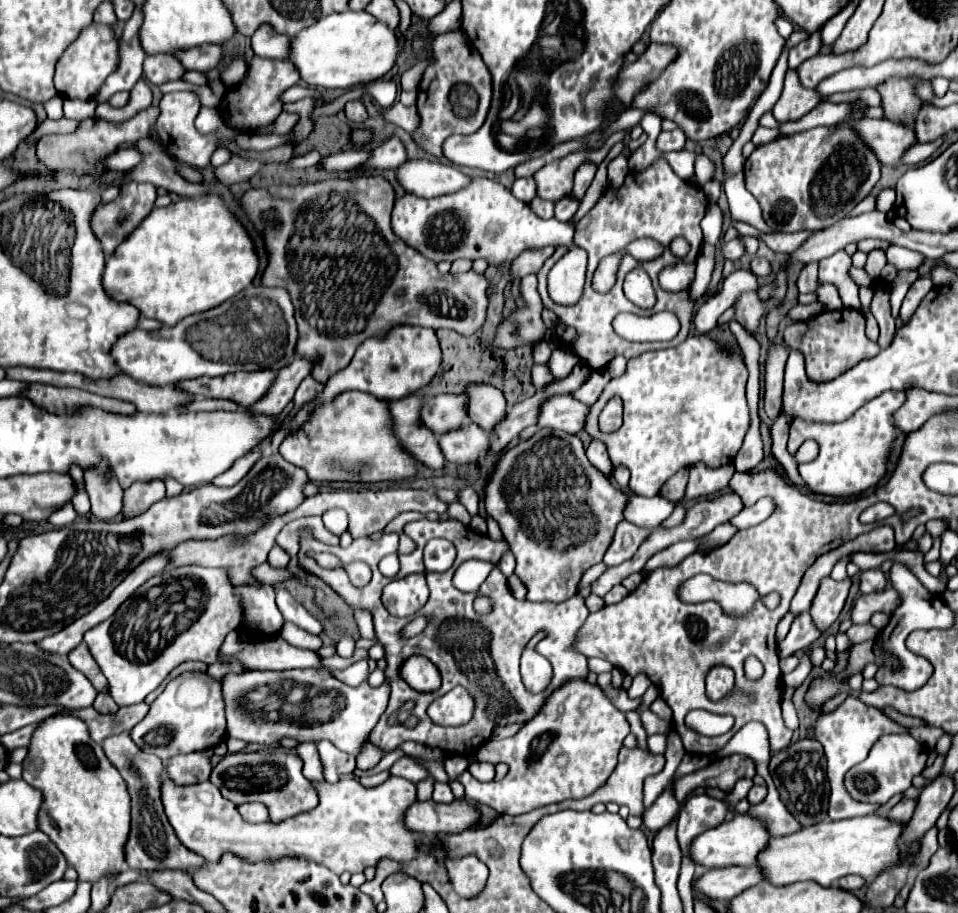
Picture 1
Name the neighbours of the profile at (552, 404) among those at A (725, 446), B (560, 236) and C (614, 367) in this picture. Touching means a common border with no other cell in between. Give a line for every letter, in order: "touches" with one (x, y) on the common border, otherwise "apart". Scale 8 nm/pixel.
A: touches (584, 419)
B: apart
C: apart

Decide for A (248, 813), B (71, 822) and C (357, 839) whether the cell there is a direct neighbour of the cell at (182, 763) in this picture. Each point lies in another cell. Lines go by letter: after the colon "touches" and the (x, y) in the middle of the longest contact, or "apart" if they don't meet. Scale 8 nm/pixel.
A: apart
B: apart
C: touches (183, 785)

